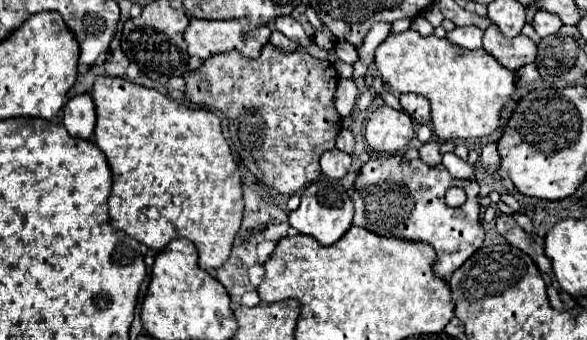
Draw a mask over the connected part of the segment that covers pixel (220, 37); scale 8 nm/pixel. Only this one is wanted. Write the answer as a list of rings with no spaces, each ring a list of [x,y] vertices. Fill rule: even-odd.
[[[191,18],[183,34],[189,56],[197,56],[201,60],[229,50],[237,50],[245,58],[257,58],[261,48],[269,42],[269,36],[271,30],[267,26],[245,32],[239,26],[239,20],[213,22],[199,18]]]

